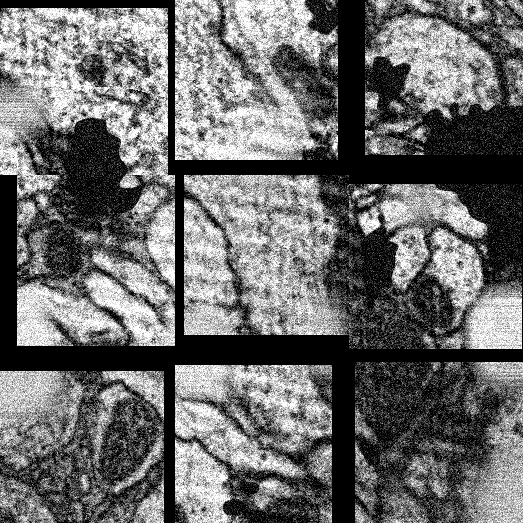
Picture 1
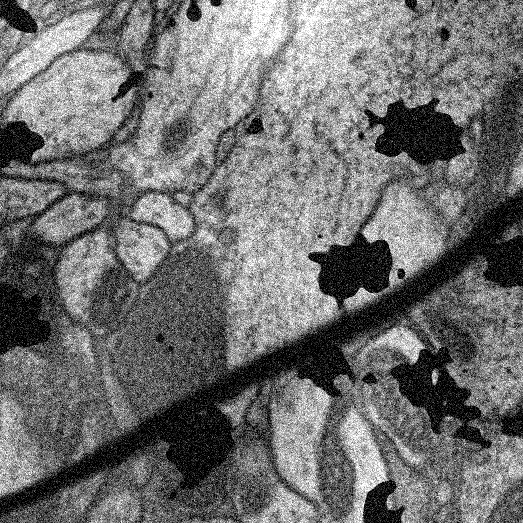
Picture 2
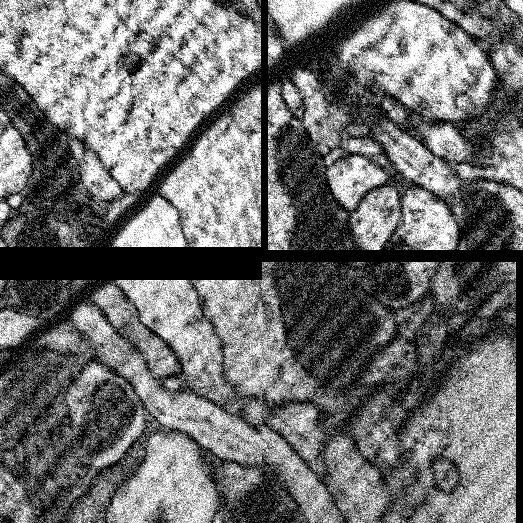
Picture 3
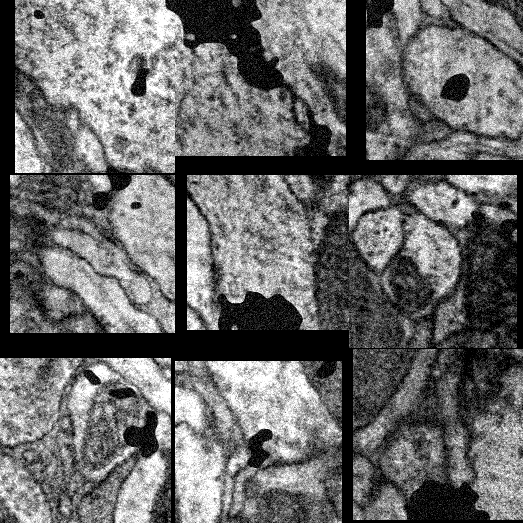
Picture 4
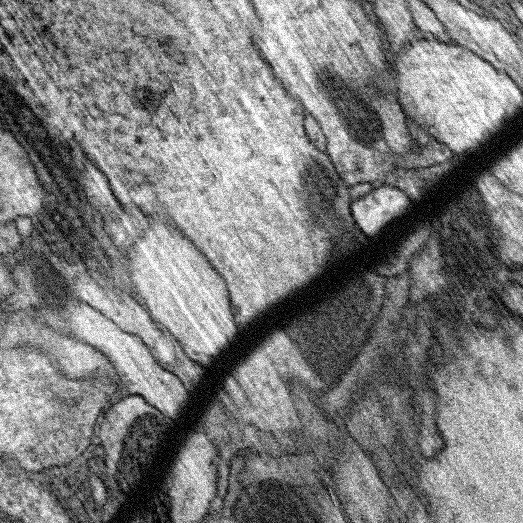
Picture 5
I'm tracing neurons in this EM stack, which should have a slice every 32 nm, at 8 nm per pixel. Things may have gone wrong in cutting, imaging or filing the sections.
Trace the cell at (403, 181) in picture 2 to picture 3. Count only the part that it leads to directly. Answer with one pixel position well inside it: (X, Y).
(143, 227)

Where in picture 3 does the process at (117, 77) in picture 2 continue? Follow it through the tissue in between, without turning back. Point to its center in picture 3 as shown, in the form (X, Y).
(408, 51)

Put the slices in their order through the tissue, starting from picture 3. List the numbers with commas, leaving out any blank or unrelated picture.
3, 1, 5, 4, 2

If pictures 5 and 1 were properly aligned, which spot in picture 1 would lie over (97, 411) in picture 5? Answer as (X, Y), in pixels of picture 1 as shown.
(80, 401)

